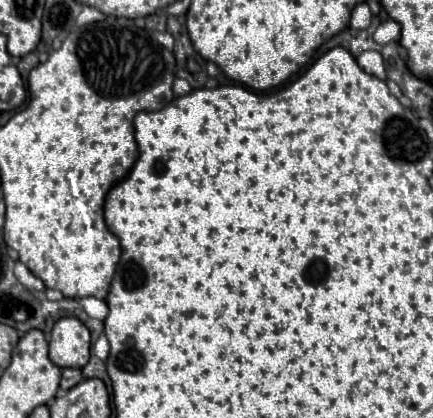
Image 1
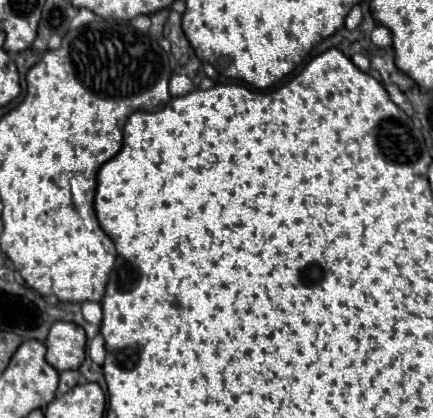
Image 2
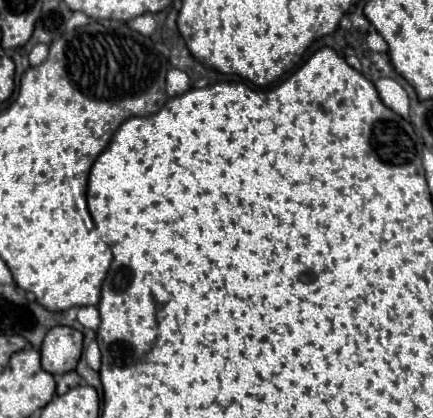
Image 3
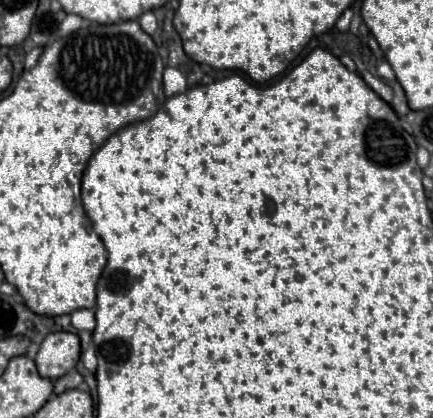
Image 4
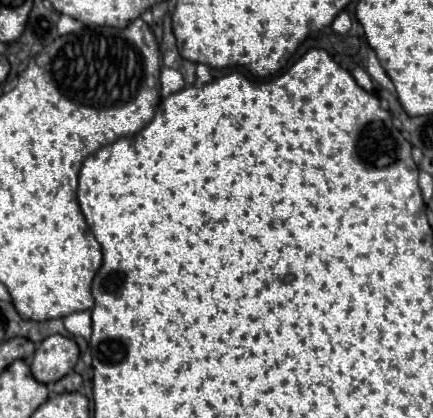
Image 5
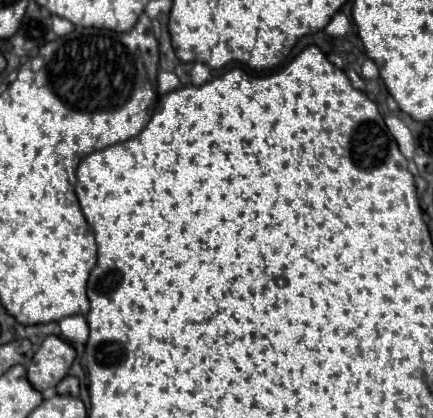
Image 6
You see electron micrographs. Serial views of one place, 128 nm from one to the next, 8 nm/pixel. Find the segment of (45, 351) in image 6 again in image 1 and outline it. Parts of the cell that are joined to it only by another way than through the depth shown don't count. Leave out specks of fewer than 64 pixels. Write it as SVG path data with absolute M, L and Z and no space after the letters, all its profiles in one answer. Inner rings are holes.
M60 318L50 334L50 360L60 368L84 368L90 344L90 330L78 318Z

